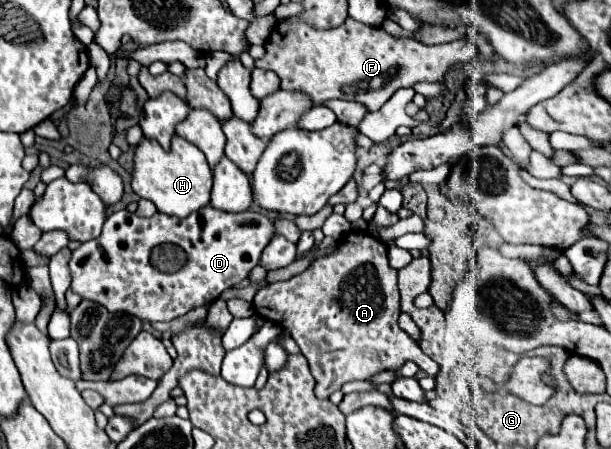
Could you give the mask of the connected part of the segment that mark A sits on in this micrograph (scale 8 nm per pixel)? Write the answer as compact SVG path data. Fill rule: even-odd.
M352 231L340 241L340 249L330 257L318 257L304 273L292 277L290 281L280 281L266 285L254 297L254 309L266 321L274 321L284 327L284 331L298 343L300 351L308 359L310 373L316 381L316 397L328 399L344 383L356 379L368 379L380 371L394 371L406 361L414 361L430 377L438 375L438 365L420 351L418 343L410 339L400 327L400 293L396 285L396 275L388 265L388 247L384 241L370 233Z

